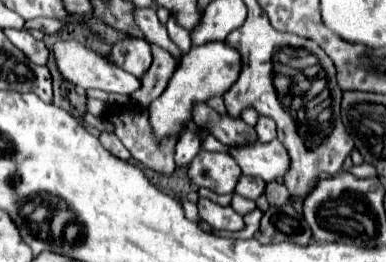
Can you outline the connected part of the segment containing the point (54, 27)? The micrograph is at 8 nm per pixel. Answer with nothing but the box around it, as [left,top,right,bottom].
[25,16,75,34]

